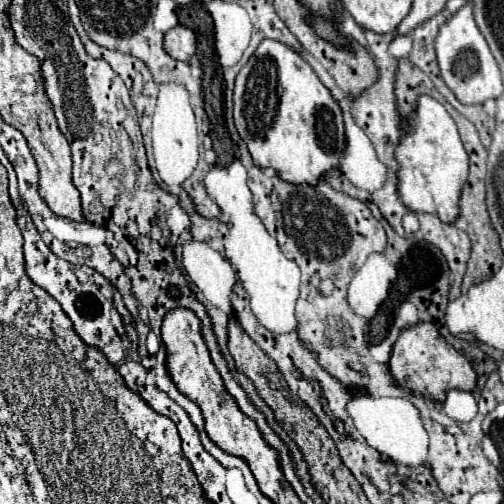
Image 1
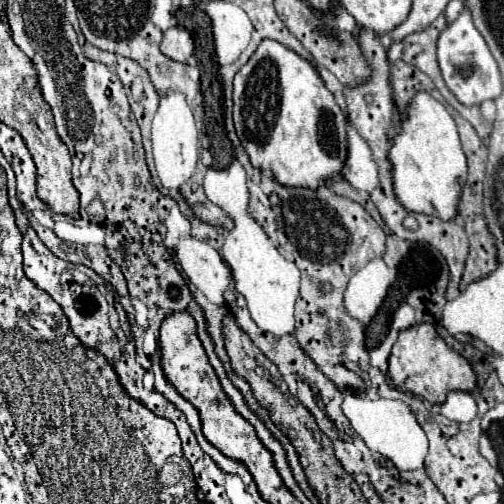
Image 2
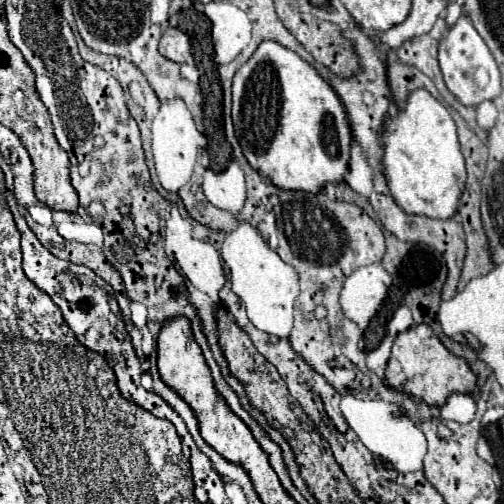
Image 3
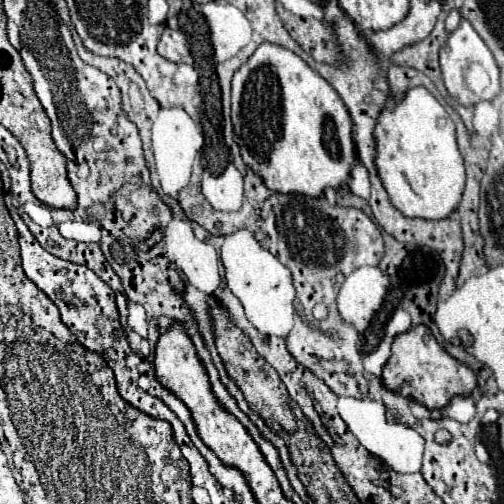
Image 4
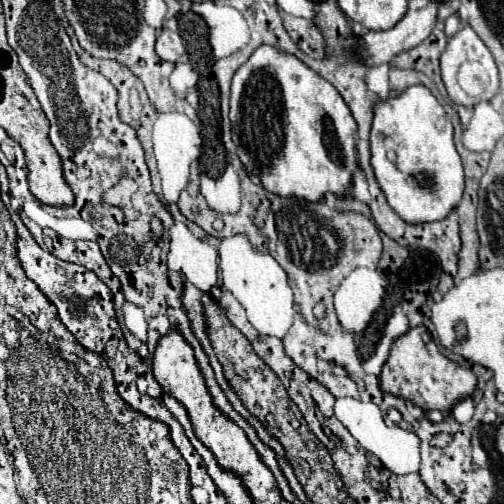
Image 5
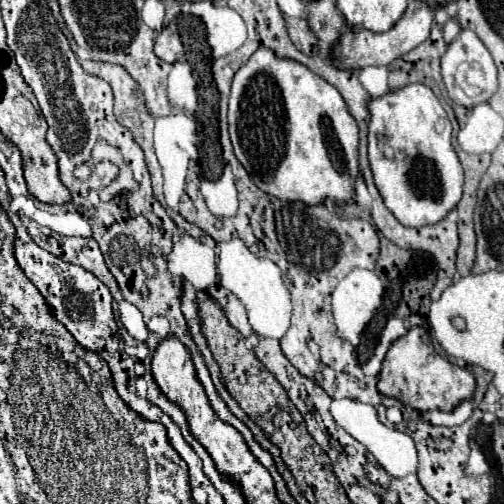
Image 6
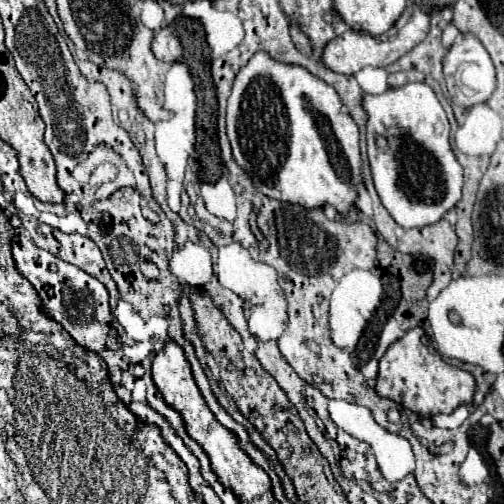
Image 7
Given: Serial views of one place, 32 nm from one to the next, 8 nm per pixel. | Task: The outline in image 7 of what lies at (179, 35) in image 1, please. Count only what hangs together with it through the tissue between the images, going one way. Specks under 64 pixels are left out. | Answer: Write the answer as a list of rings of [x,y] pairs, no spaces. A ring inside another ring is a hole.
[[[162,28],[158,34],[154,34],[152,40],[152,52],[158,60],[162,62],[176,62],[182,58],[182,46],[180,40],[174,36],[174,32],[170,32],[168,28]]]

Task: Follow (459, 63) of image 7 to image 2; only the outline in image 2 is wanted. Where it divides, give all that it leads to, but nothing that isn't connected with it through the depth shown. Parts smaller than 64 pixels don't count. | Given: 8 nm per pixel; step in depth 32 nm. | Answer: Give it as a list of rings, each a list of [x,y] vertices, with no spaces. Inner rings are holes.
[[[468,8],[462,10],[462,14],[446,26],[446,30],[438,38],[438,62],[444,76],[446,86],[450,92],[458,98],[458,102],[466,106],[478,106],[484,100],[494,100],[502,94],[502,82],[500,82],[500,70],[490,54],[484,38],[472,24],[472,16]]]

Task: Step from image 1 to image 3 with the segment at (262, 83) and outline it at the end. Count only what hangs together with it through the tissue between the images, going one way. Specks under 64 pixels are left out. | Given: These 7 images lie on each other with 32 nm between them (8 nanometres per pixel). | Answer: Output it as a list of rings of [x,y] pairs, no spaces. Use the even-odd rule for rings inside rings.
[[[264,40],[250,60],[234,74],[232,80],[232,120],[236,138],[242,146],[248,164],[270,180],[280,190],[320,192],[326,184],[340,184],[346,178],[350,164],[352,128],[334,88],[296,52],[278,42]]]

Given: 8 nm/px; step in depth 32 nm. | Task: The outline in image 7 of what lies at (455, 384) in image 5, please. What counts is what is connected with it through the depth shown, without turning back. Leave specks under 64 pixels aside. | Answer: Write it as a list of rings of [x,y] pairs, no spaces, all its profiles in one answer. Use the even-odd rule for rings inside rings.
[[[412,328],[382,356],[376,378],[376,394],[394,400],[412,414],[432,418],[436,414],[452,414],[460,404],[470,404],[474,396],[474,376],[446,364],[432,348],[426,332],[422,328]]]

